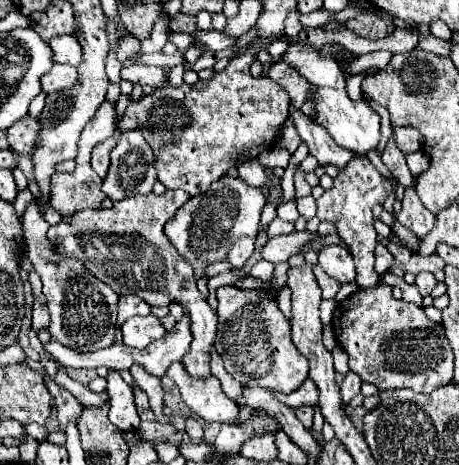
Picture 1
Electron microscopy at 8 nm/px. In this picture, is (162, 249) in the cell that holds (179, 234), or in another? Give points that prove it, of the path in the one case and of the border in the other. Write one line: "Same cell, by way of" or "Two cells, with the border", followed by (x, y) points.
Two cells, with the border (183, 207), (166, 224), (164, 230), (167, 237), (171, 240), (173, 247), (189, 263)

